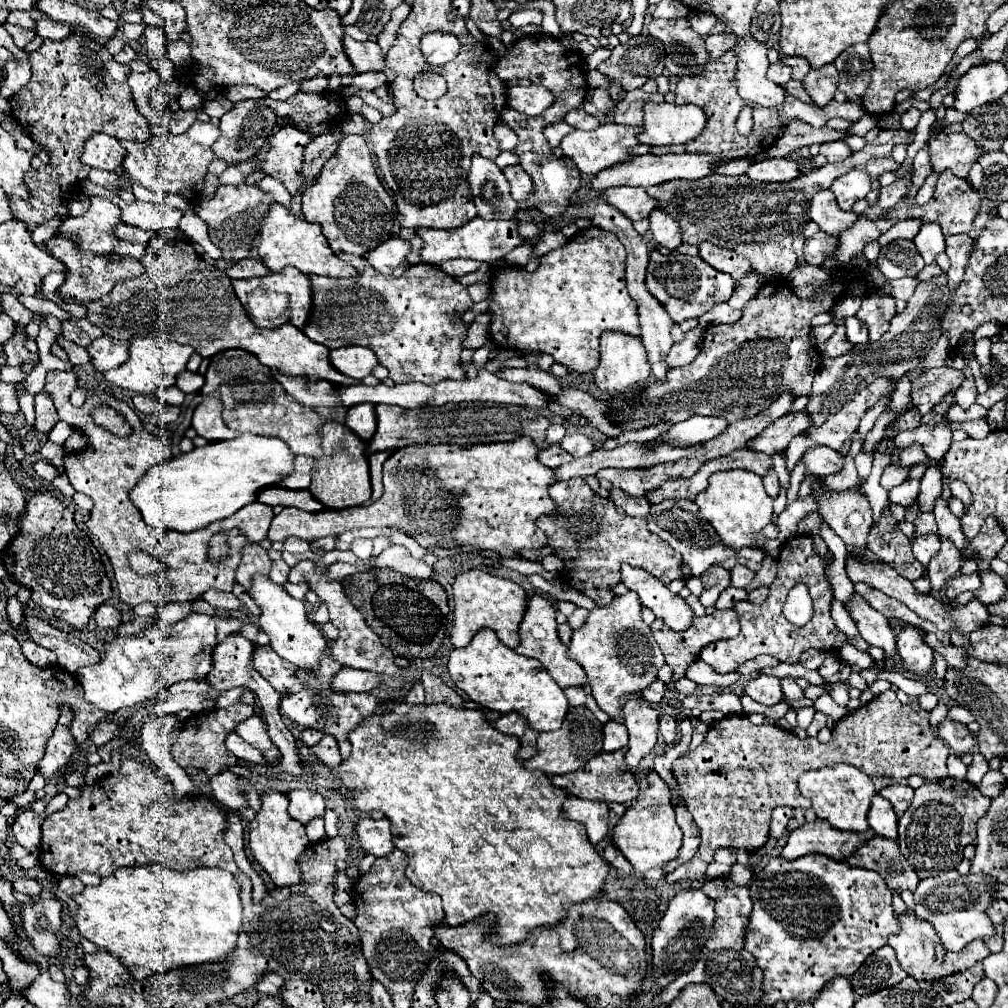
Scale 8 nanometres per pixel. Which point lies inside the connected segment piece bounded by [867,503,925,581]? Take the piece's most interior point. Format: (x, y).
(885, 540)

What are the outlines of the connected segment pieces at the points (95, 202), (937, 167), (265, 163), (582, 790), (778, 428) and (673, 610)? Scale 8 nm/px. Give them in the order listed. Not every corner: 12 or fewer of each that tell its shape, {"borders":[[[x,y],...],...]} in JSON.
{"borders":[[[91,197],[81,217],[69,217],[57,235],[95,255],[145,255],[145,247],[113,237],[119,207]],[[965,133],[929,141],[933,171],[967,177],[985,151]],[[285,125],[269,137],[257,169],[295,195],[309,133]],[[625,751],[551,777],[579,799],[627,803],[639,785]],[[783,415],[747,449],[773,455],[811,427],[809,415]],[[621,563],[621,583],[673,631],[689,605],[647,571]]]}

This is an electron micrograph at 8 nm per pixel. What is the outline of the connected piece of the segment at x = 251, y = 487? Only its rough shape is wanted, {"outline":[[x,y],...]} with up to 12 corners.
{"outline":[[243,433],[149,467],[129,499],[189,533],[293,471],[285,441]]}

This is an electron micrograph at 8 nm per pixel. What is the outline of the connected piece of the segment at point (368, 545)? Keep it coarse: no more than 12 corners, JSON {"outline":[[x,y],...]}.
{"outline":[[355,539],[349,547],[359,559],[373,551],[373,539]]}

